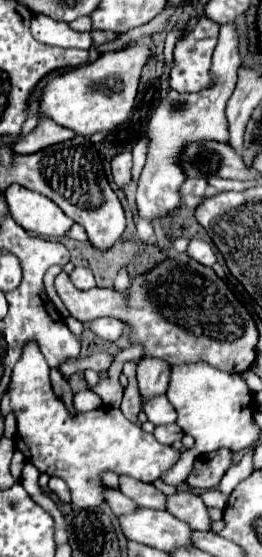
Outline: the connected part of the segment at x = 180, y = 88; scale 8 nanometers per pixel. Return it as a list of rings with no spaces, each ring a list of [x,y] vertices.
[[[202,16],[196,30],[176,42],[174,48],[174,72],[170,74],[170,86],[176,92],[200,92],[212,82],[212,52],[218,40],[218,24],[208,16]]]

